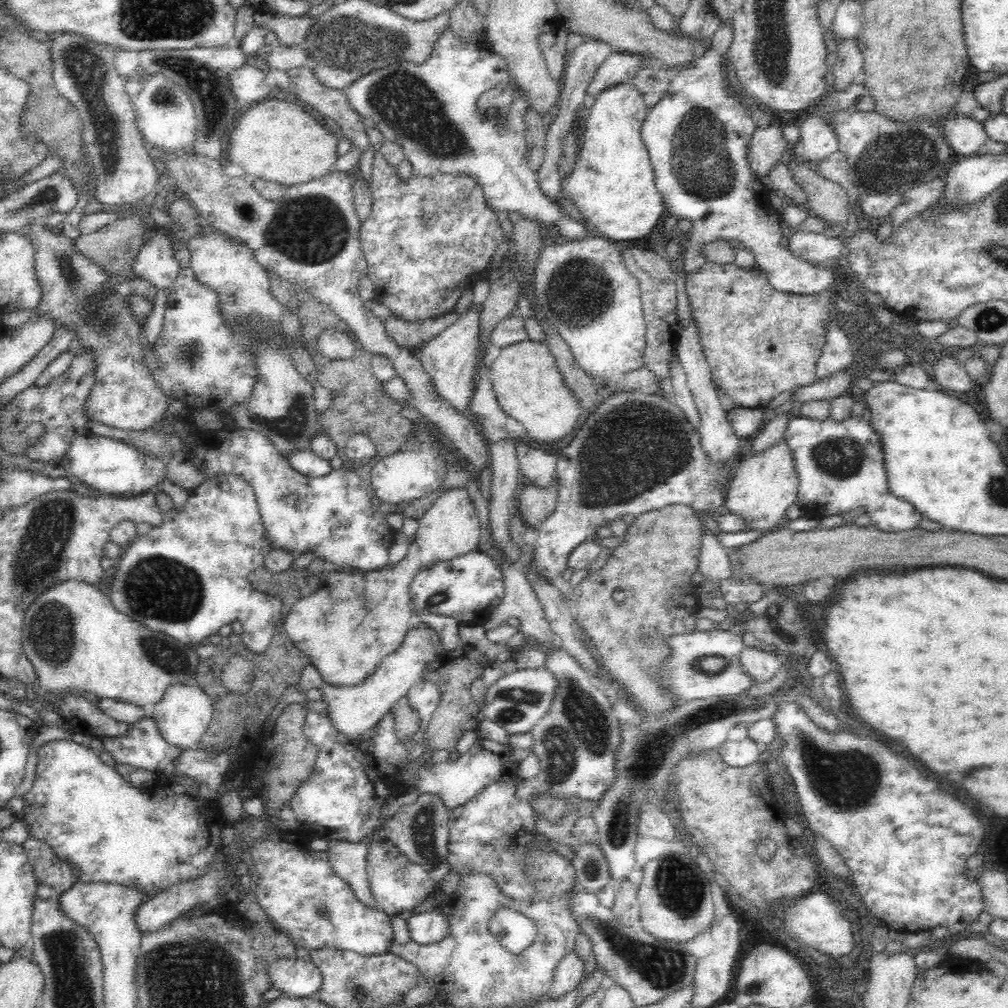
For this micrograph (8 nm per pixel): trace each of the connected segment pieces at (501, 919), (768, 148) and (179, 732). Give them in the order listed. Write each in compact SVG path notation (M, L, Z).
M499 906L487 918L487 929L490 934L499 938L500 944L510 949L513 953L522 952L533 941L536 927L531 918L510 906Z
M777 122L770 128L756 129L750 140L749 161L752 171L764 174L772 164L778 164L790 153L788 140L782 134L784 124Z
M172 681L162 700L156 704L153 720L157 723L162 737L170 744L178 745L185 750L197 748L200 736L206 732L213 718L211 697L200 685L190 686L182 681Z

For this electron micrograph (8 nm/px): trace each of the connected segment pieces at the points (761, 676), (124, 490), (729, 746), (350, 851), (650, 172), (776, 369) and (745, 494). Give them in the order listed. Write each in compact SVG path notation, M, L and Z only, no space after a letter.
M743 646L741 650L742 667L746 669L758 683L766 682L773 678L783 659L776 657L773 653L766 652L762 648L756 646Z
M90 432L78 433L72 439L64 458L57 463L64 476L80 480L96 494L136 496L160 488L166 476L163 462L138 452L121 440Z
M752 737L742 740L728 740L718 746L720 755L729 766L746 767L754 764L764 754L764 748Z
M377 833L366 842L350 842L328 836L328 861L334 872L338 873L348 884L352 885L354 894L367 905L374 905L375 900L369 887L366 872L366 853L368 844L383 839L382 833Z
M622 82L602 91L590 110L590 118L583 132L584 144L578 152L574 172L566 180L561 180L564 195L576 201L578 209L588 218L595 233L610 241L644 238L658 226L664 216L665 207L654 178L654 165L641 133L642 124L650 109L630 82Z
M707 261L698 272L687 274L686 278L686 293L692 305L692 317L698 321L703 354L716 386L732 404L744 408L770 406L777 394L816 381L816 364L826 347L828 324L833 322L830 288L810 295L779 292L772 288L766 274L756 264L744 268L734 263Z
M781 437L778 442L771 444L768 448L760 452L747 453L748 457L742 458L742 462L733 474L727 492L727 502L724 510L744 517L748 520L748 529L769 529L775 524L785 519L786 510L798 502L798 469L794 461L793 449L790 448L788 441Z

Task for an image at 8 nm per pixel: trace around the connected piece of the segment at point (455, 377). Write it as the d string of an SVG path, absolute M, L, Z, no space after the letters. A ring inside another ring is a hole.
M473 307L462 314L452 326L426 342L422 353L416 353L414 350L412 352L422 362L426 372L434 377L434 385L442 398L450 401L458 410L466 411L473 399L480 370L486 367L489 344L486 337L482 337L480 308Z

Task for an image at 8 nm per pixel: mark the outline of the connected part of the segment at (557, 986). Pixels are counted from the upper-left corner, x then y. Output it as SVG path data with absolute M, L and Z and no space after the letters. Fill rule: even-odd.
M574 948L568 951L557 964L548 996L557 997L571 991L584 975L584 959L576 955Z

